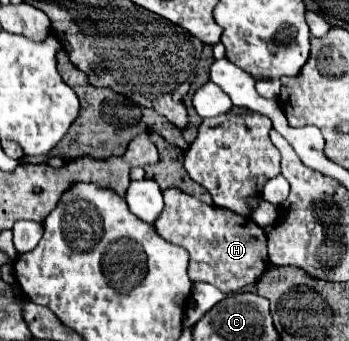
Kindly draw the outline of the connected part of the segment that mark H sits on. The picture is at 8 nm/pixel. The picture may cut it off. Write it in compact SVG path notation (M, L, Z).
M178 188L164 190L164 210L154 228L166 242L188 250L188 274L192 282L208 282L222 292L236 292L258 280L266 270L266 232L252 218L208 206Z

